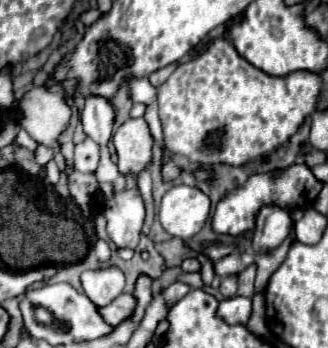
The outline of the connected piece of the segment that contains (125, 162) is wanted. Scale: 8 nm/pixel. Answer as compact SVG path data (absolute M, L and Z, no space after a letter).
M128 118L112 138L118 152L118 170L122 174L142 172L152 158L152 136L144 118Z

